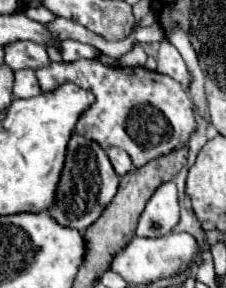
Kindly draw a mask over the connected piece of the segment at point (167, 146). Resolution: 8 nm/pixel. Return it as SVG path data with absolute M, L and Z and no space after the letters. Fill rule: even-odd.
M78 59L74 63L50 61L48 67L36 69L42 91L50 91L66 81L76 83L96 95L96 103L82 113L76 131L88 139L98 141L104 149L124 149L134 167L148 163L150 159L168 153L188 143L190 133L196 127L192 101L180 83L170 75L148 71L144 67L108 67L98 59Z

